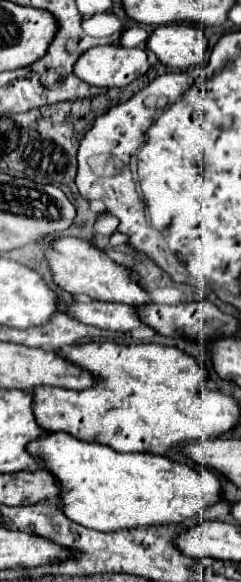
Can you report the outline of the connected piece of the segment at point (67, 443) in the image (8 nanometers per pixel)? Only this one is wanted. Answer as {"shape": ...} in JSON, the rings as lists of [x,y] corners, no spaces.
{"shape":[[[45,432],[41,438],[27,444],[29,454],[41,460],[43,470],[55,476],[59,482],[59,508],[63,514],[87,528],[113,532],[119,528],[155,526],[155,524],[179,524],[187,518],[195,518],[205,504],[219,500],[221,484],[213,472],[201,468],[191,468],[179,462],[171,462],[165,456],[145,454],[145,452],[115,452],[109,446],[97,446],[93,442],[81,442],[69,434]]]}

